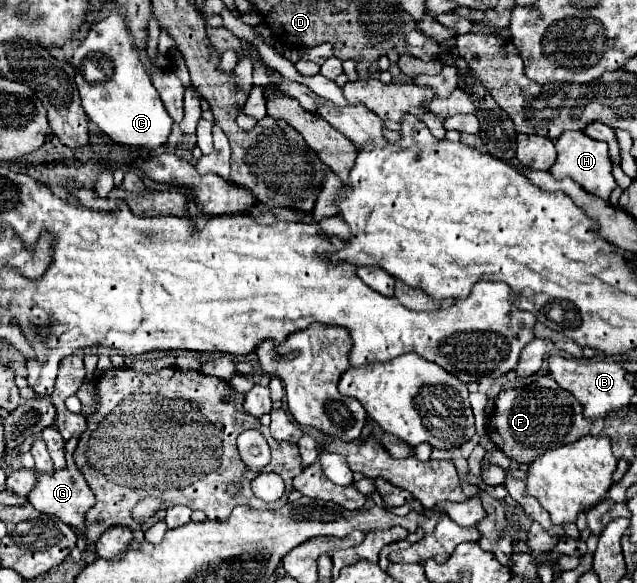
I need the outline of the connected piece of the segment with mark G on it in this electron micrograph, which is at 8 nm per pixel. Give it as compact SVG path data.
M69 455L69 469L63 471L53 471L53 473L38 473L37 483L31 489L31 493L27 495L27 501L41 513L47 515L55 515L61 521L65 521L71 527L79 527L83 531L83 523L85 523L85 511L89 507L93 507L93 493L89 489L89 485L85 483L85 477L81 475L81 471L77 471L73 457Z

